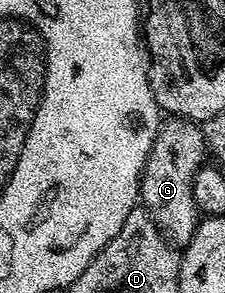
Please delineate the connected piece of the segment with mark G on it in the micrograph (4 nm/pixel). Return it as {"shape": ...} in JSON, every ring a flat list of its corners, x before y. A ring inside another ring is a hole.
{"shape":[[184,119,172,121,159,130,157,139,152,144,150,155,140,174,139,204,148,210,160,232,177,247,189,245,202,214,197,208,192,194,192,184,196,173,205,164,206,146,204,134,195,124]]}

